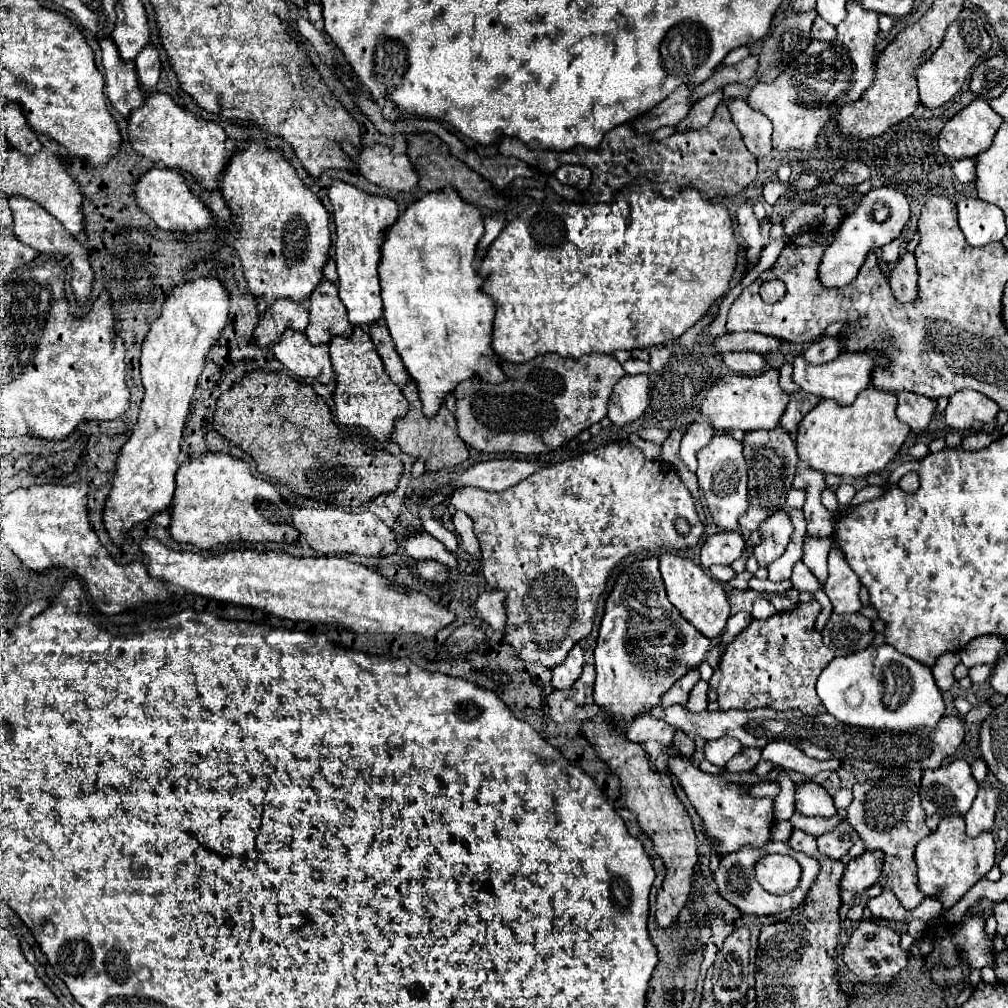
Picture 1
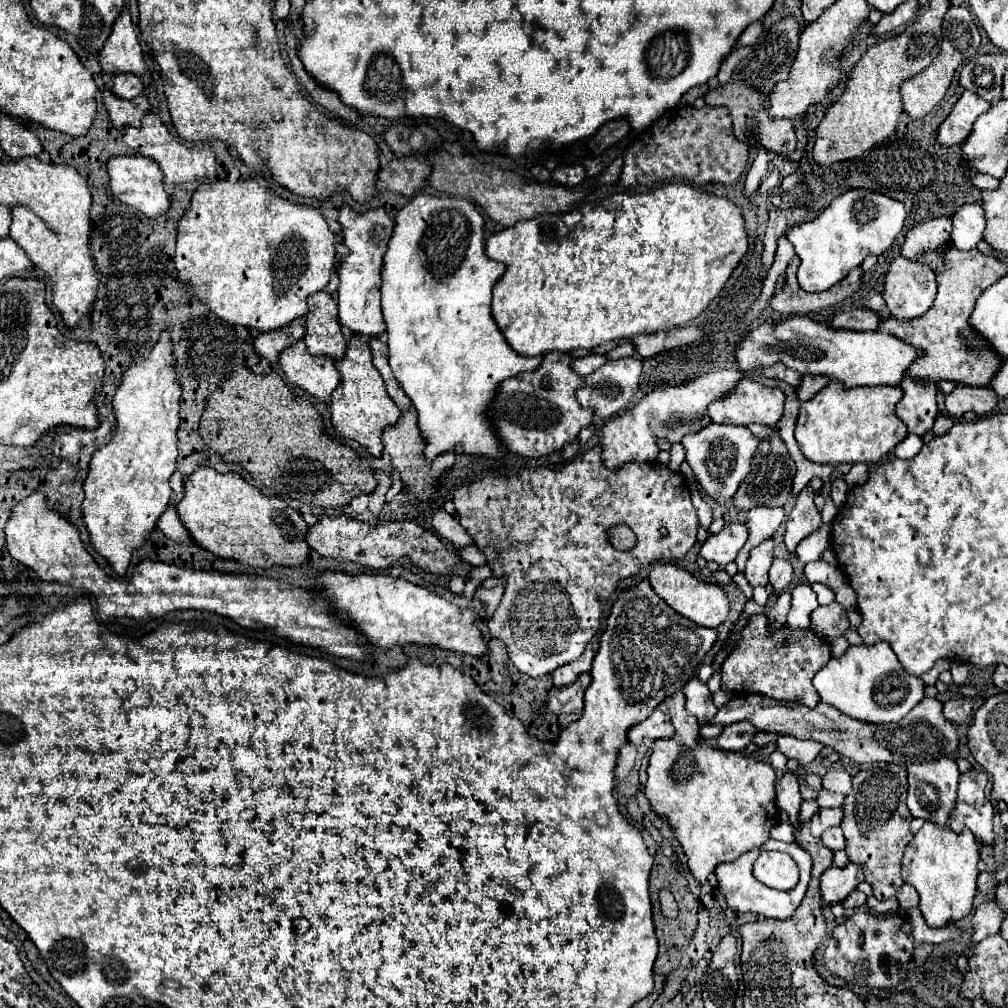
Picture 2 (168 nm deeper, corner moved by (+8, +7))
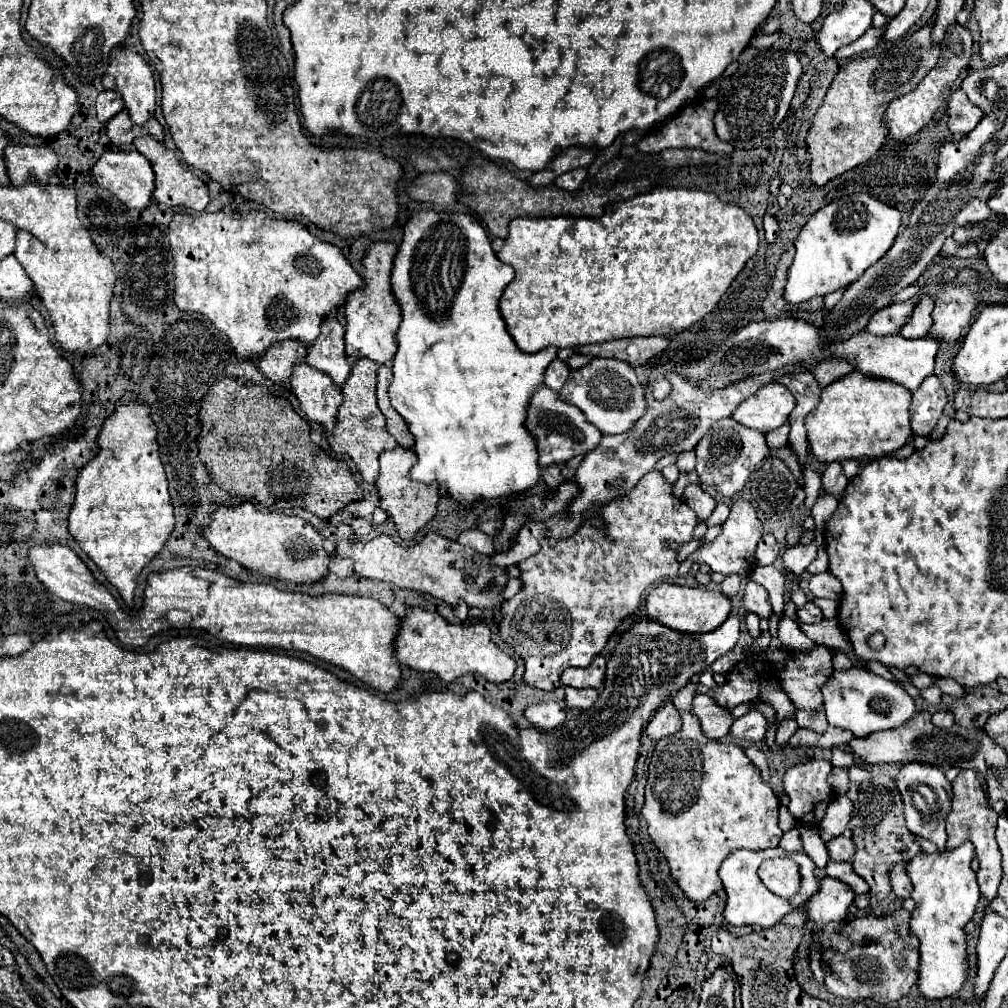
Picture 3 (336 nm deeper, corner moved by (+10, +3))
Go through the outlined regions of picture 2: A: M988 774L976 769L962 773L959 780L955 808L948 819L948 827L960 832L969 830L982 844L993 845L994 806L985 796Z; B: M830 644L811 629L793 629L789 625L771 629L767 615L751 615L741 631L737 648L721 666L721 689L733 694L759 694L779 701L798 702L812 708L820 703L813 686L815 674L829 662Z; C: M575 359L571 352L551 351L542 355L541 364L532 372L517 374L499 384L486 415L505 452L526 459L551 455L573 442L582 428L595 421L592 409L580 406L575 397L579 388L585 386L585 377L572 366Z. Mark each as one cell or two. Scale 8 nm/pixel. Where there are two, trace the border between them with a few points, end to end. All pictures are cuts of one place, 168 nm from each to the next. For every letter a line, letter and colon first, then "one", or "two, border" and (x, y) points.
A: one
B: one
C: one

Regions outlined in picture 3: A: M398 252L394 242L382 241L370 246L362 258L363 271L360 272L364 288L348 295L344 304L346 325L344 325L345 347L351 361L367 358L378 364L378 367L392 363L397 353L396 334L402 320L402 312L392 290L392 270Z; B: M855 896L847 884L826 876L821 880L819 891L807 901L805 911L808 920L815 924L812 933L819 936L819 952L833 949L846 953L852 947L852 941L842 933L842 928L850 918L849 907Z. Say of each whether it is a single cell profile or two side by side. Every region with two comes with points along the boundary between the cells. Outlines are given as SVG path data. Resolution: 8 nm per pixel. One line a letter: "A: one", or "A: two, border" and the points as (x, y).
A: one
B: one

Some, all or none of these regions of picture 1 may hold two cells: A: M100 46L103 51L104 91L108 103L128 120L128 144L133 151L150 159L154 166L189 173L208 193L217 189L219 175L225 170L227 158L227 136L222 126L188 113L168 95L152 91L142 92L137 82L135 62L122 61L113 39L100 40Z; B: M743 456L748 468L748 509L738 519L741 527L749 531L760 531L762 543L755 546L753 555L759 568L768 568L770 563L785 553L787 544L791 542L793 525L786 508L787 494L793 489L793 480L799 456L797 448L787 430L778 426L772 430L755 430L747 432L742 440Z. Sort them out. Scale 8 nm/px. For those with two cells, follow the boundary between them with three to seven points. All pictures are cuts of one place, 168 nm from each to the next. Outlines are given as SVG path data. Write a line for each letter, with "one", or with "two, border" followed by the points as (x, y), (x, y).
A: two, border (144, 92), (142, 105), (136, 108), (128, 119)
B: two, border (786, 510), (774, 512), (758, 529)

